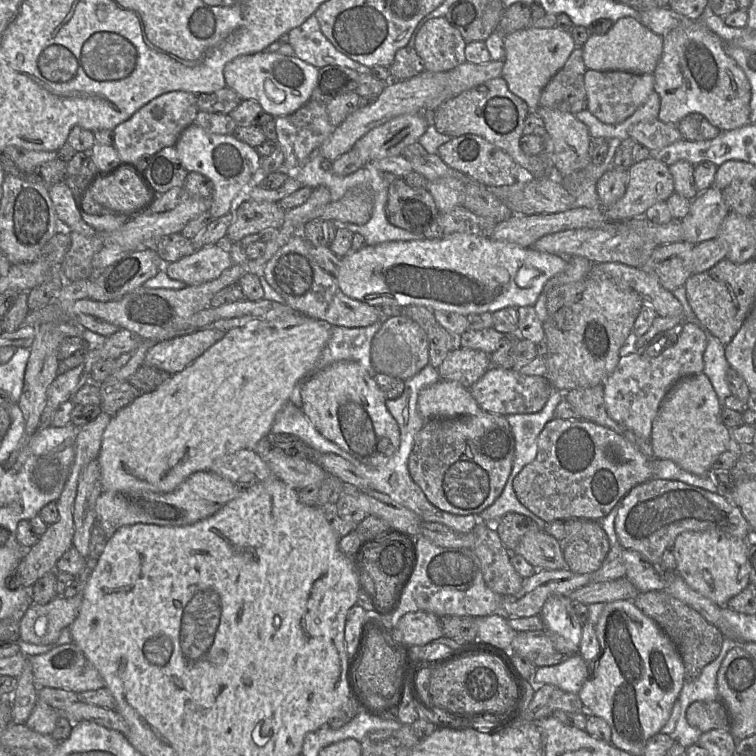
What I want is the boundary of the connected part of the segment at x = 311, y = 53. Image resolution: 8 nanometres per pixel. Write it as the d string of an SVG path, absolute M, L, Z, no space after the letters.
M315 14L311 15L300 26L290 30L288 39L294 50L294 55L318 69L328 65L336 65L345 66L359 73L369 70L333 46L323 34Z

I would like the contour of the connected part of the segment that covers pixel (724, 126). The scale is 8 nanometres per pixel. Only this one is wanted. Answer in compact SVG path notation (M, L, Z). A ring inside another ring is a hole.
M701 19L693 24L681 24L663 36L663 52L653 72L654 91L660 97L658 119L677 125L689 114L700 114L721 131L731 131L748 125L750 121L751 87L744 71L727 55L725 42L711 31Z

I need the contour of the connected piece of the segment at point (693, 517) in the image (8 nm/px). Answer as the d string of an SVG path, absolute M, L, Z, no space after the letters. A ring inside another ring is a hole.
M650 479L634 486L621 499L614 528L623 549L634 550L651 563L660 563L663 552L682 532L716 530L746 541L751 530L740 508L723 496L666 479Z

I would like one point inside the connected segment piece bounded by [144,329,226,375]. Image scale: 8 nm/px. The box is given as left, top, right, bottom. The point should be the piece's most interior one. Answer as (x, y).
(174, 355)

